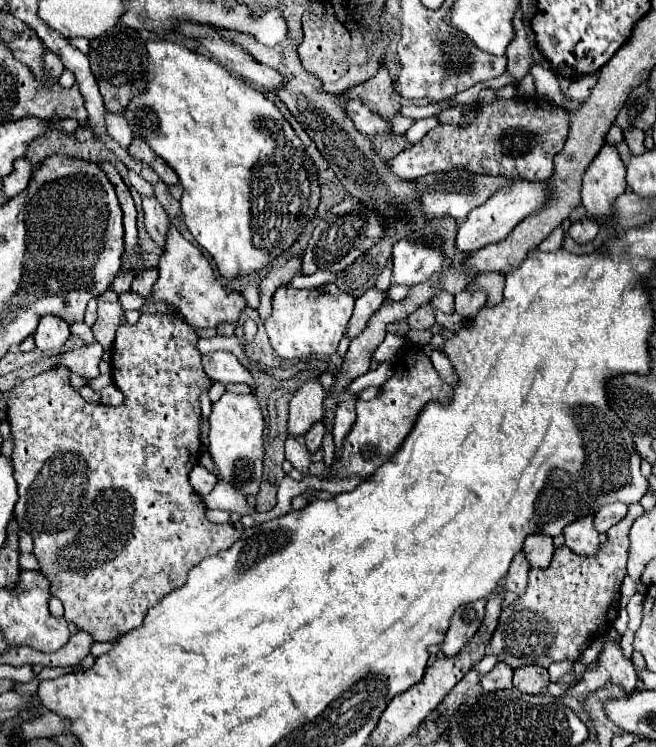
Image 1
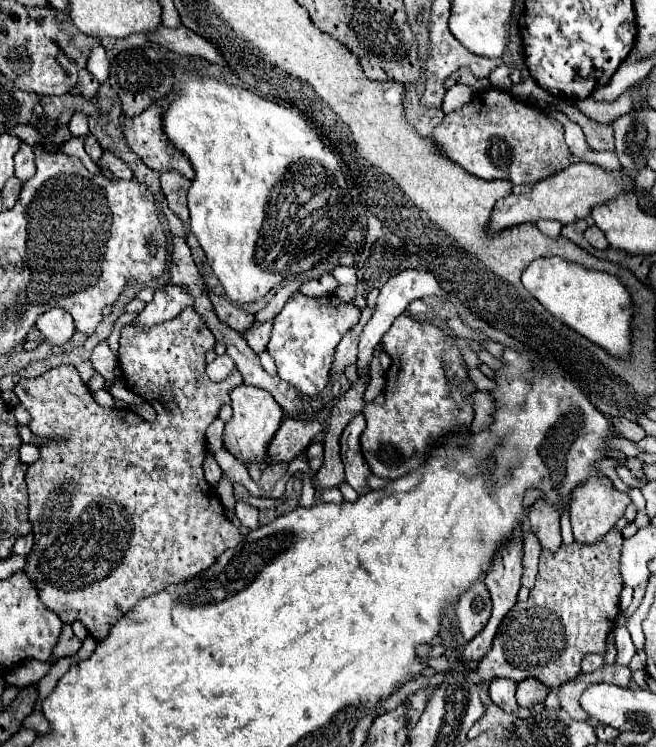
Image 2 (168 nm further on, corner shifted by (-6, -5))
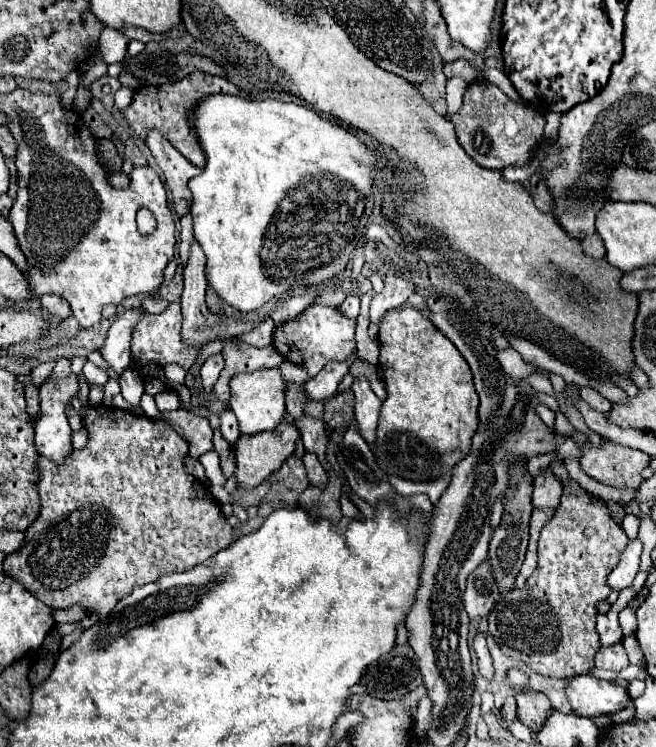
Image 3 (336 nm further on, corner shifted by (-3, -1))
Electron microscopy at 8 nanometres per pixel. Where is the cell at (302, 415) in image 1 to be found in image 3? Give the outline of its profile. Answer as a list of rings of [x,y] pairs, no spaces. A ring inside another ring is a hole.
[[[280,421],[278,427],[274,431],[264,431],[258,435],[242,435],[238,439],[238,445],[234,445],[236,451],[236,479],[238,479],[238,487],[242,489],[252,489],[256,485],[260,485],[266,477],[270,477],[274,471],[280,469],[280,465],[294,453],[296,449],[296,441],[300,439],[300,431],[286,421]]]

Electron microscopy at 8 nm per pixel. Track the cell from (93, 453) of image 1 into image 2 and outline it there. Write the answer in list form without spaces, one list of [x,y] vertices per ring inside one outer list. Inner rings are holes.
[[[191,307],[181,311],[175,319],[165,321],[165,323],[161,323],[157,327],[147,329],[147,331],[137,329],[137,327],[129,327],[129,325],[125,325],[121,329],[121,347],[119,347],[118,354],[119,367],[123,371],[123,377],[127,379],[127,387],[131,387],[137,395],[141,395],[157,411],[157,421],[145,421],[137,413],[131,413],[129,409],[105,409],[105,407],[101,407],[93,399],[93,395],[89,393],[87,385],[81,381],[81,377],[79,377],[79,373],[77,373],[77,369],[73,365],[59,365],[59,367],[43,373],[37,379],[21,379],[19,385],[15,387],[15,393],[19,395],[21,403],[27,407],[27,411],[29,411],[29,415],[33,419],[29,423],[31,431],[45,439],[45,445],[39,447],[41,457],[33,465],[29,465],[29,469],[27,469],[29,519],[33,523],[35,543],[33,543],[31,553],[27,555],[27,565],[23,567],[23,573],[37,587],[39,599],[45,603],[45,607],[55,611],[63,623],[81,621],[89,629],[89,635],[95,637],[97,641],[105,639],[111,623],[115,623],[125,611],[131,611],[131,607],[135,607],[135,603],[139,599],[143,599],[145,595],[153,595],[157,591],[163,591],[171,583],[181,583],[185,579],[193,579],[201,571],[209,569],[223,551],[233,549],[243,541],[243,535],[239,533],[239,529],[227,519],[215,487],[209,487],[209,483],[205,481],[203,467],[201,467],[203,459],[205,459],[205,451],[207,451],[205,429],[213,423],[219,409],[223,405],[231,403],[229,391],[243,383],[243,377],[241,377],[241,373],[237,369],[227,377],[227,381],[221,381],[221,383],[211,383],[209,381],[209,377],[203,371],[205,371],[205,355],[207,355],[207,351],[211,347],[213,347],[213,333],[207,329],[205,321]]]

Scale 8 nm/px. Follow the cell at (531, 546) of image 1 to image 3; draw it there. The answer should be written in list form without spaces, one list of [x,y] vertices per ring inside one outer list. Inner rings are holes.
[[[540,473],[534,479],[534,493],[532,493],[532,505],[534,507],[556,511],[560,497],[562,497],[562,483],[556,477]]]

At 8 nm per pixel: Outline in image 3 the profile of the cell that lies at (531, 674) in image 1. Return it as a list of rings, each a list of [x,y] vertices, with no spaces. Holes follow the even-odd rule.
[[[524,691],[516,695],[516,703],[518,703],[518,719],[526,723],[532,731],[538,731],[550,713],[548,697],[538,691]]]

